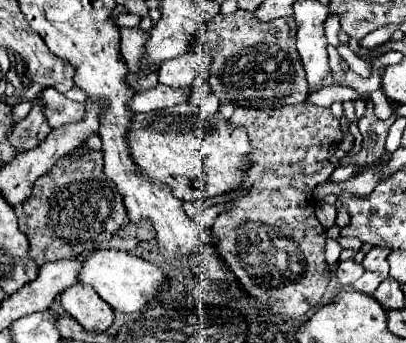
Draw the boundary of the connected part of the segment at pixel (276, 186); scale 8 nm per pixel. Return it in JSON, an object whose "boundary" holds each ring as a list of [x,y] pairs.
{"boundary":[[[308,101],[275,109],[236,107],[230,123],[246,127],[252,139],[252,169],[244,181],[244,187],[248,187],[246,197],[232,201],[234,209],[218,215],[214,221],[214,245],[228,263],[230,271],[240,279],[242,287],[252,297],[260,299],[266,307],[284,319],[302,319],[322,301],[330,283],[330,267],[324,259],[326,235],[314,215],[312,189],[316,183],[324,183],[334,171],[334,165],[330,163],[330,143],[342,141],[344,135],[340,131],[340,123],[330,113],[330,107],[316,107]]]}

